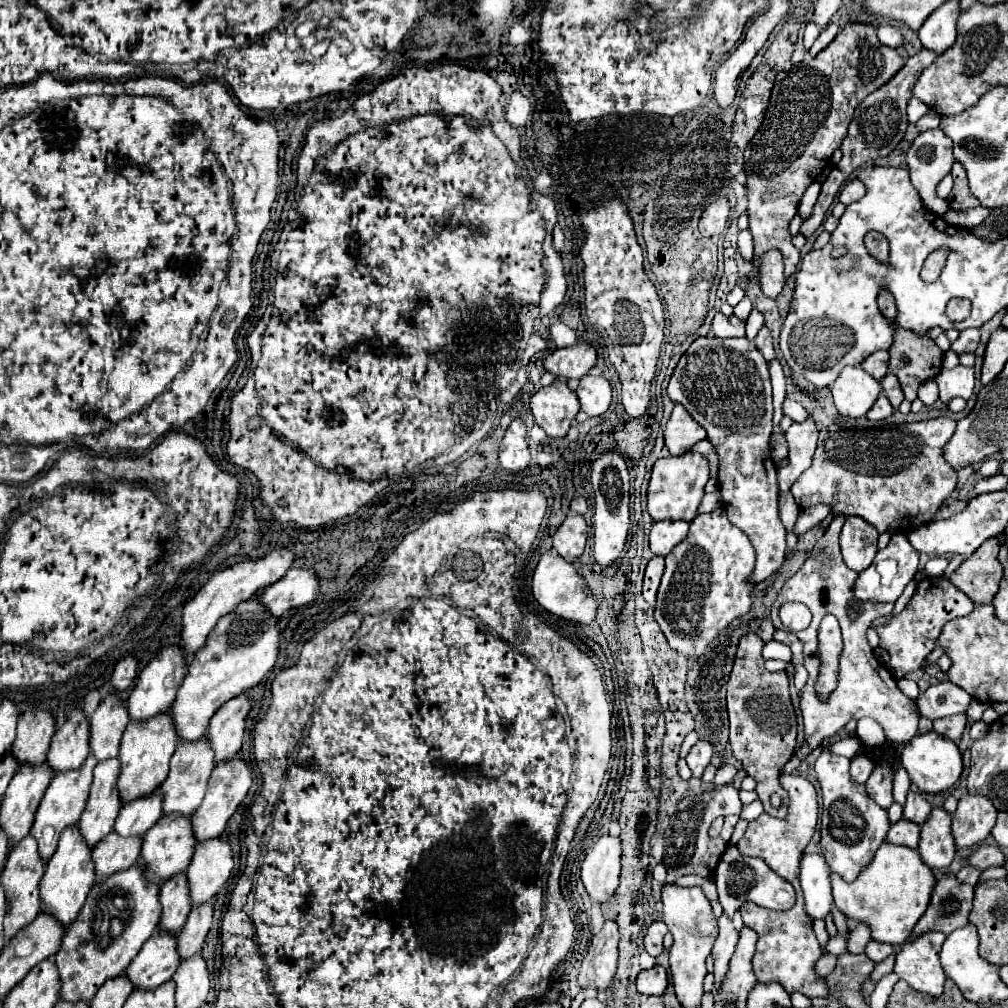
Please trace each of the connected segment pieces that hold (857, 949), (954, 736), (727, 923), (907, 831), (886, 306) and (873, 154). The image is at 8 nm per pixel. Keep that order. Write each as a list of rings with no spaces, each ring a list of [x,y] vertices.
[[[848,921],[848,935],[846,935],[846,943],[848,943],[848,953],[862,953],[868,945],[868,941],[872,939],[870,935],[870,925],[864,921]]]
[[[964,713],[934,721],[934,731],[948,737],[948,739],[952,739],[952,741],[956,741],[956,743],[960,741],[960,737],[964,733],[964,727],[966,727],[966,715]]]
[[[720,917],[718,921],[720,925],[720,933],[718,933],[718,939],[712,947],[712,957],[714,957],[714,989],[718,991],[722,987],[722,981],[726,979],[726,971],[728,971],[728,965],[730,965],[730,959],[734,955],[734,949],[736,949],[736,943],[738,943],[738,933],[732,925],[732,921],[728,917]]]
[[[900,819],[898,823],[894,823],[886,835],[886,841],[896,843],[896,845],[904,845],[910,849],[918,849],[918,841],[920,841],[920,825],[908,821],[908,819]]]
[[[882,289],[878,293],[878,307],[882,314],[890,321],[893,321],[897,314],[897,307],[894,300],[894,295],[888,289]]]
[[[928,49],[918,51],[916,55],[912,55],[912,57],[904,63],[904,67],[902,67],[888,83],[884,83],[880,89],[872,91],[872,93],[856,107],[854,119],[852,119],[850,129],[848,129],[848,135],[846,135],[846,139],[842,141],[842,147],[840,147],[840,149],[842,149],[842,159],[840,159],[840,163],[830,171],[830,175],[826,177],[826,181],[822,183],[822,191],[820,191],[820,195],[818,195],[818,201],[816,201],[816,205],[814,205],[812,215],[810,215],[810,217],[802,223],[802,227],[800,227],[800,231],[802,231],[804,237],[814,235],[814,231],[822,225],[822,221],[824,221],[826,213],[830,211],[830,207],[832,207],[832,203],[834,203],[834,197],[838,195],[840,187],[850,179],[850,175],[852,175],[856,169],[860,169],[860,167],[862,167],[864,163],[868,163],[868,161],[874,161],[874,159],[878,159],[878,157],[888,155],[888,153],[900,143],[900,139],[904,137],[904,131],[906,131],[906,127],[908,127],[908,121],[906,121],[906,103],[908,103],[908,99],[912,97],[912,87],[914,87],[916,79],[920,77],[922,69],[926,69],[934,59],[936,59],[934,51],[928,51]]]

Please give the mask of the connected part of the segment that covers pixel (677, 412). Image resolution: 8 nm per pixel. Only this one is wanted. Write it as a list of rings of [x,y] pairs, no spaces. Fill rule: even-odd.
[[[676,405],[664,427],[664,441],[670,455],[684,455],[694,443],[702,441],[704,437],[706,431],[690,417],[682,405]]]

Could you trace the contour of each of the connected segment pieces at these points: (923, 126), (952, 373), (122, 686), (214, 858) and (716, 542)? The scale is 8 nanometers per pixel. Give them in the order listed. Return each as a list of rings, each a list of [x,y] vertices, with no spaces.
[[[928,111],[926,115],[922,115],[920,117],[920,121],[916,123],[916,127],[918,127],[918,131],[920,133],[924,133],[924,131],[928,131],[928,129],[936,129],[940,125],[940,115],[936,113],[936,111]]]
[[[958,365],[954,369],[942,369],[936,375],[936,383],[940,387],[940,399],[948,403],[952,397],[970,399],[974,389],[974,367]]]
[[[126,657],[114,667],[112,685],[114,685],[116,693],[124,693],[132,685],[132,681],[136,677],[136,667],[138,667],[138,661],[134,657]]]
[[[214,839],[202,847],[196,847],[186,871],[192,905],[196,907],[216,897],[220,887],[228,881],[232,867],[232,849],[228,843]]]
[[[722,507],[716,511],[694,517],[690,523],[690,531],[682,543],[678,543],[666,555],[666,571],[662,575],[662,583],[658,589],[654,619],[660,625],[668,645],[684,657],[702,657],[710,643],[718,639],[718,635],[738,617],[746,615],[752,607],[752,591],[754,583],[748,583],[748,577],[754,571],[754,549],[748,537],[728,521],[728,515]]]

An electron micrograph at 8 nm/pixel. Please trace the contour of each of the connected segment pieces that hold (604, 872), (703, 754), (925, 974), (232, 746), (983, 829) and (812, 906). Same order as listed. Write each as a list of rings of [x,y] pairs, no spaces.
[[[600,837],[582,861],[582,883],[596,905],[606,903],[616,887],[620,875],[620,839]]]
[[[698,741],[686,755],[686,763],[692,769],[694,777],[702,777],[704,767],[710,763],[712,757],[712,745],[708,741]]]
[[[926,931],[908,939],[898,947],[894,973],[920,993],[932,997],[942,995],[946,975],[938,961],[938,953],[944,939],[946,937],[938,931]]]
[[[238,695],[226,701],[216,715],[210,719],[206,741],[214,751],[214,761],[222,763],[238,755],[244,739],[244,721],[250,711],[250,699],[246,695]]]
[[[962,795],[958,809],[952,817],[952,835],[958,847],[980,845],[996,823],[996,807],[984,795]]]
[[[804,855],[800,863],[800,885],[804,891],[804,911],[808,917],[824,919],[832,907],[830,867],[822,855]]]

